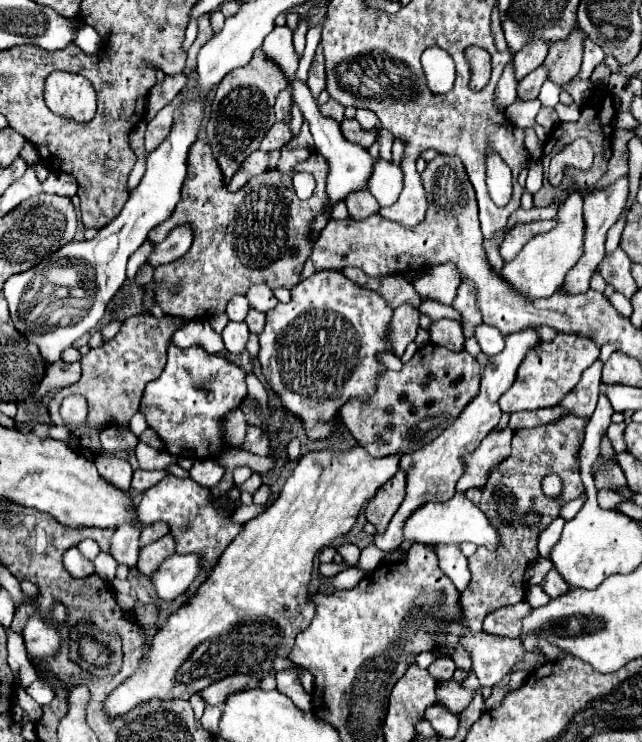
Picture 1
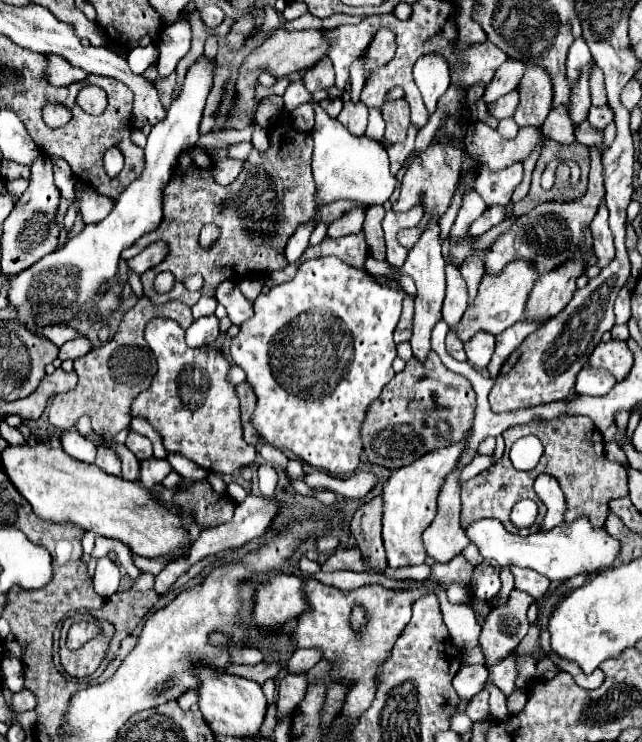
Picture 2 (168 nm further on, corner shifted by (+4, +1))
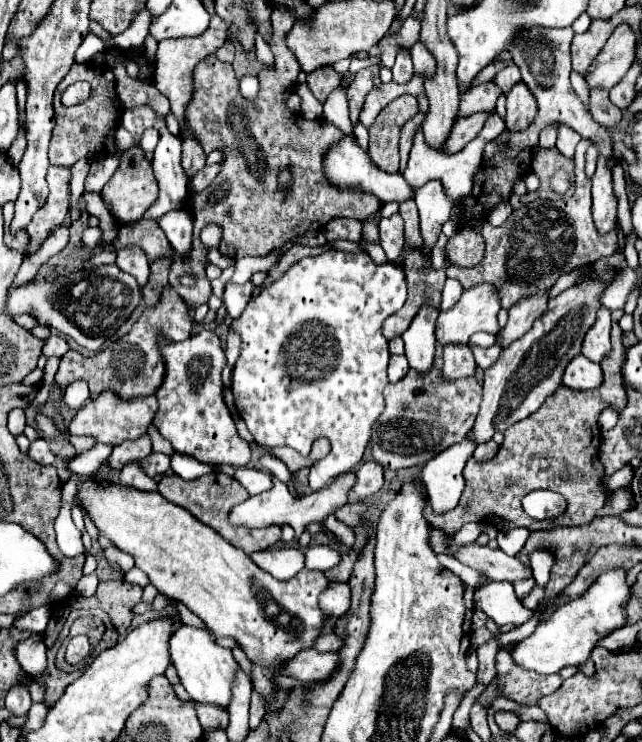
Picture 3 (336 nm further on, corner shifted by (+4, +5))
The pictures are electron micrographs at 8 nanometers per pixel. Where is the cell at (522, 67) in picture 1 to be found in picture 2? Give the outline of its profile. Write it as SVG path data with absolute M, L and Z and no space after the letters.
M508 59L506 63L502 63L500 69L496 71L494 79L486 85L486 91L484 91L484 95L482 95L482 101L484 101L486 105L490 105L490 103L494 103L496 99L504 97L506 93L514 91L514 89L516 89L516 83L520 81L520 75L522 75L522 73L524 73L524 65L520 65L520 63L512 61L512 59Z

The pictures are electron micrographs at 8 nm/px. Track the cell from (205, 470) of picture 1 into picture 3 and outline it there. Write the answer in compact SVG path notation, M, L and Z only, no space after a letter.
M240 467L240 469L236 469L234 479L236 479L250 495L268 491L268 489L272 487L272 477L270 477L270 475L266 475L264 471L258 471L258 469L250 469L250 467Z

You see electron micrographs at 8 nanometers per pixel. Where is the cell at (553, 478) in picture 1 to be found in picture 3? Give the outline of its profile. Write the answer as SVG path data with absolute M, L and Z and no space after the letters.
M526 527L514 529L514 531L502 531L502 533L498 533L498 547L504 549L508 555L518 555L530 535L532 535L532 531Z

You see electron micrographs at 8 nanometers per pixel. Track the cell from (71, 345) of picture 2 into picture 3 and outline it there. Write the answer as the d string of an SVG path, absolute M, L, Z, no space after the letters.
M52 335L50 339L46 339L44 355L46 355L46 357L52 357L52 355L60 355L60 357L62 357L68 349L70 349L70 345L68 345L66 339L62 339L62 337L58 337L58 335Z

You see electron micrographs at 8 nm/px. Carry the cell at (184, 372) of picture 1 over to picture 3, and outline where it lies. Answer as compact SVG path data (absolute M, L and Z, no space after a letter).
M200 329L186 341L158 343L164 357L164 383L158 387L158 413L154 425L168 439L174 451L192 455L200 463L246 467L252 457L250 445L236 433L232 415L224 403L224 385L220 373L226 365L226 355L214 331Z

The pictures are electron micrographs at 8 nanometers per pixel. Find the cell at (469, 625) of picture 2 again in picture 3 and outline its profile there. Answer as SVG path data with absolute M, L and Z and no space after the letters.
M282 548L276 551L258 551L252 555L254 563L264 571L272 573L276 579L292 579L304 568L304 551L300 548Z

